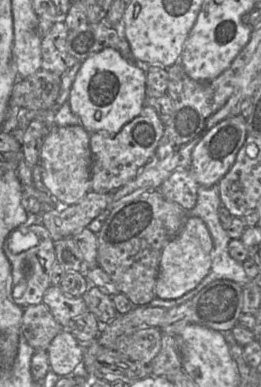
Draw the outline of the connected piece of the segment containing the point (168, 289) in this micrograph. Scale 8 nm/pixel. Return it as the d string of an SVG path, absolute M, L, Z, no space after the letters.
M188 216L179 233L162 250L155 284L156 297L163 300L177 299L194 289L210 271L213 248L213 239L204 221L199 217Z

